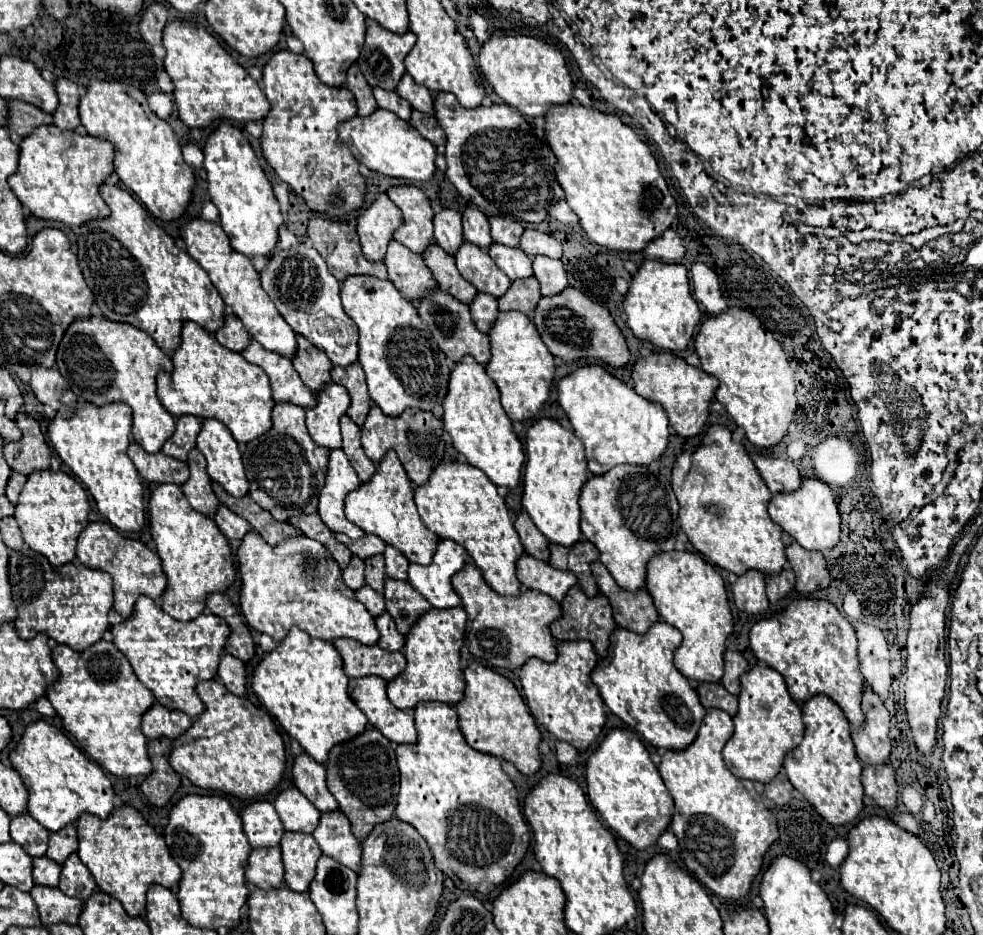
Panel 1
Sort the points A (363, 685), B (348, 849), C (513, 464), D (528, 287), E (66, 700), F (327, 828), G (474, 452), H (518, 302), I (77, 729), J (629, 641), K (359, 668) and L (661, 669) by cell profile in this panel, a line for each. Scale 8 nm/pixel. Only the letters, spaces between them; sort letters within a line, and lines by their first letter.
A
B F
C G
D H
E I
J L
K

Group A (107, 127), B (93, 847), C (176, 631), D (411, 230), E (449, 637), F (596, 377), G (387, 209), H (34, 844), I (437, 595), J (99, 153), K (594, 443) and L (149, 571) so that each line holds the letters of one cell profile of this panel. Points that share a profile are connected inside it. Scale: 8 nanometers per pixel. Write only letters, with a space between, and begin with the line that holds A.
A
B
C
D
E
F K
G
H
I
J
L

